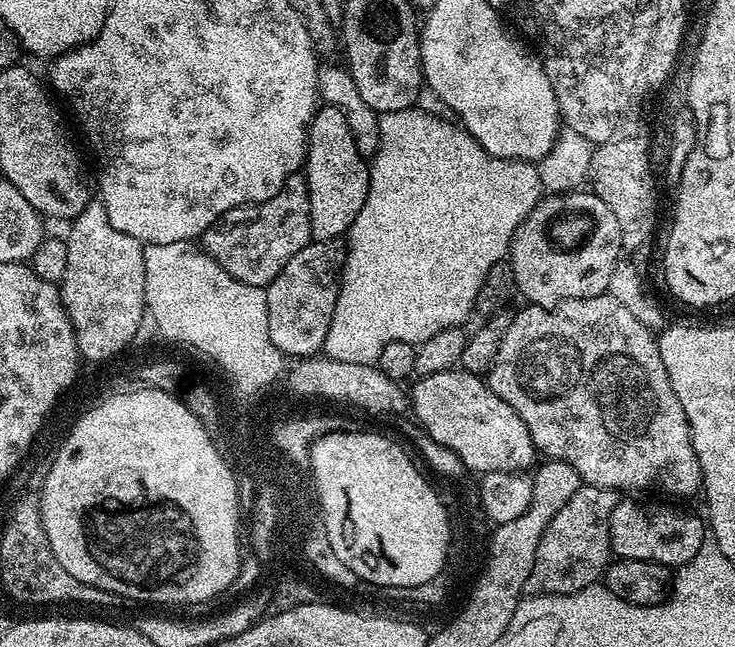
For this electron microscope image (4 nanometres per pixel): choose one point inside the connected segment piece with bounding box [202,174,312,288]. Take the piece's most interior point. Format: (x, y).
(252, 243)

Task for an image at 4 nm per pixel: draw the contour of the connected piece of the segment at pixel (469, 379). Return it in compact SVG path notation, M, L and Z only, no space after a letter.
M449 370L421 376L415 382L417 384L410 388L410 408L413 413L416 411L415 419L420 428L427 432L434 442L455 454L465 469L473 468L476 474L524 472L537 463L538 449L532 441L526 422L522 422L516 411L506 406L506 402L502 402L502 398L498 398L498 394L494 394L479 375L463 370Z

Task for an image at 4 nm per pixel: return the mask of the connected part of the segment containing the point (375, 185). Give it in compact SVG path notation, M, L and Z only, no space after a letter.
M420 106L397 112L386 112L380 116L380 145L376 155L370 160L366 202L358 218L354 218L352 227L346 233L348 253L342 256L342 271L338 276L336 305L332 311L330 326L322 347L323 355L329 356L332 360L375 364L378 354L382 354L382 350L390 346L390 342L406 342L418 346L434 338L434 334L442 330L461 327L465 323L463 320L468 315L473 315L478 290L482 290L482 282L486 274L490 274L490 266L501 263L507 257L508 248L512 244L512 236L518 230L518 226L545 195L540 181L540 169L535 163L526 160L503 160L492 156L486 150L482 150L479 142L469 132L465 132L463 127L457 126L451 119L448 120L423 112Z

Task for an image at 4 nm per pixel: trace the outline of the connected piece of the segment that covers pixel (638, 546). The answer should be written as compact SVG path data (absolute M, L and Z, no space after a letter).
M617 499L608 519L608 547L613 557L621 560L649 560L675 570L690 562L706 542L703 519L667 508L664 504L639 504L636 500Z

